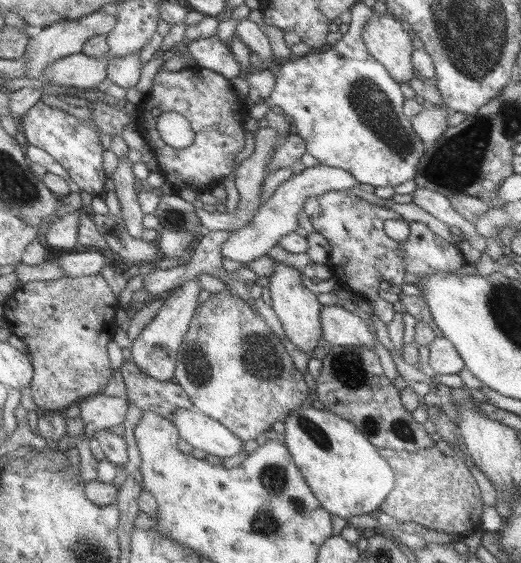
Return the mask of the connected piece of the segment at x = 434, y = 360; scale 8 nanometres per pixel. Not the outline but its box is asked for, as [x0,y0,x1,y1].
[429,337,464,374]

